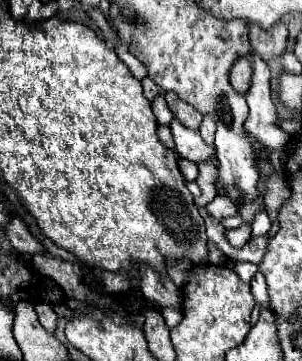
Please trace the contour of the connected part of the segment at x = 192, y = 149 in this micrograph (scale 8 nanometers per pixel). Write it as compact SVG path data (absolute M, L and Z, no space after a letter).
M174 119L170 123L172 133L174 133L174 143L176 143L176 151L180 157L186 157L194 163L200 163L204 159L208 159L208 155L212 155L212 147L208 147L204 143L204 139L200 137L198 131L188 129L186 125L180 125L178 119Z

